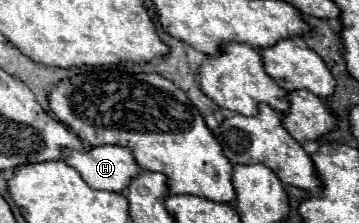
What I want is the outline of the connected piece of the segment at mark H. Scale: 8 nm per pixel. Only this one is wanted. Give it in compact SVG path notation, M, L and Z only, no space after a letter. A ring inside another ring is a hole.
M97 146L89 152L65 148L63 156L95 190L125 192L127 184L131 184L131 176L139 176L141 172L131 150L123 146Z

